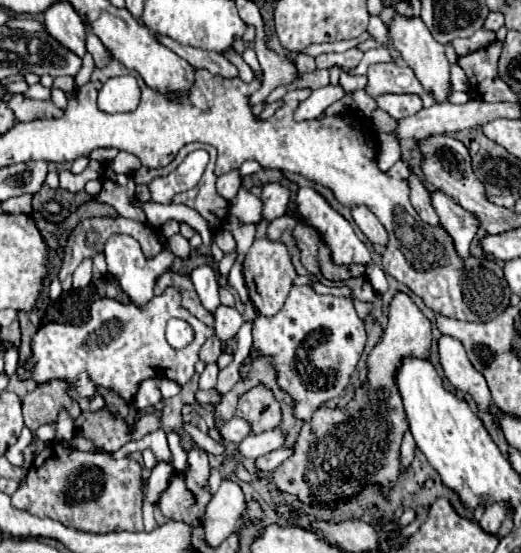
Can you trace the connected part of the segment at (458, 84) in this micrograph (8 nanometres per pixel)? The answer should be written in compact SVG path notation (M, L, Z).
M457 63L450 66L450 81L452 91L466 91L471 86L465 71Z

